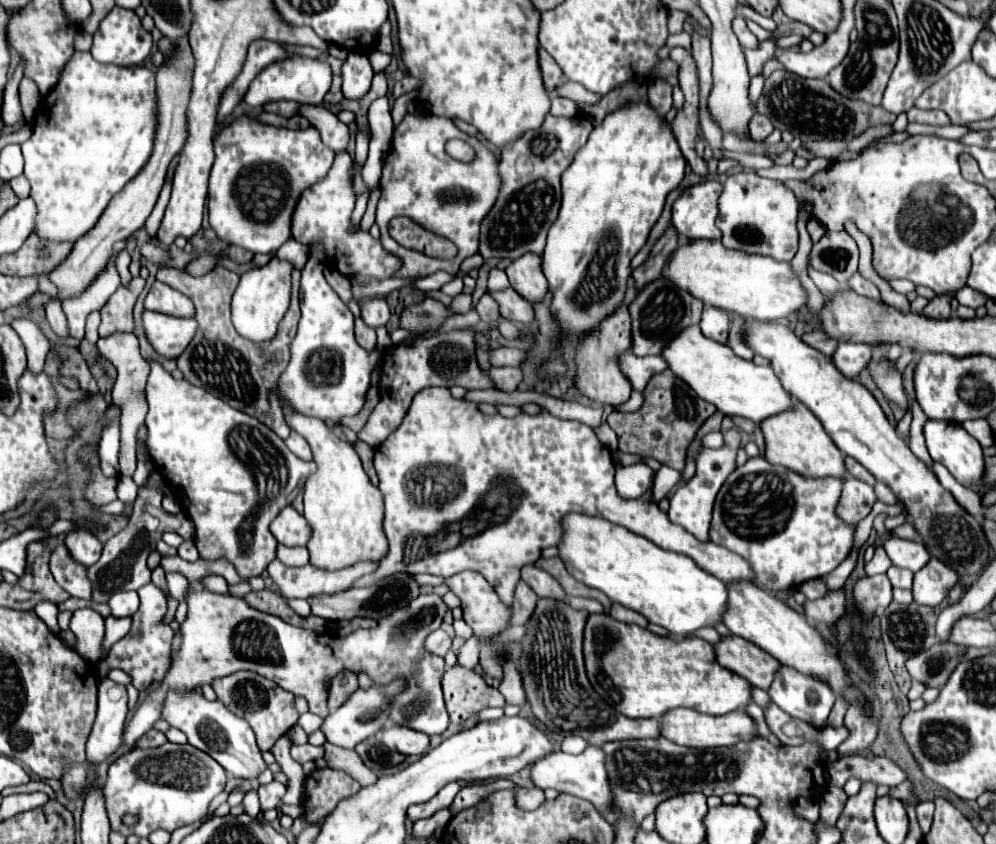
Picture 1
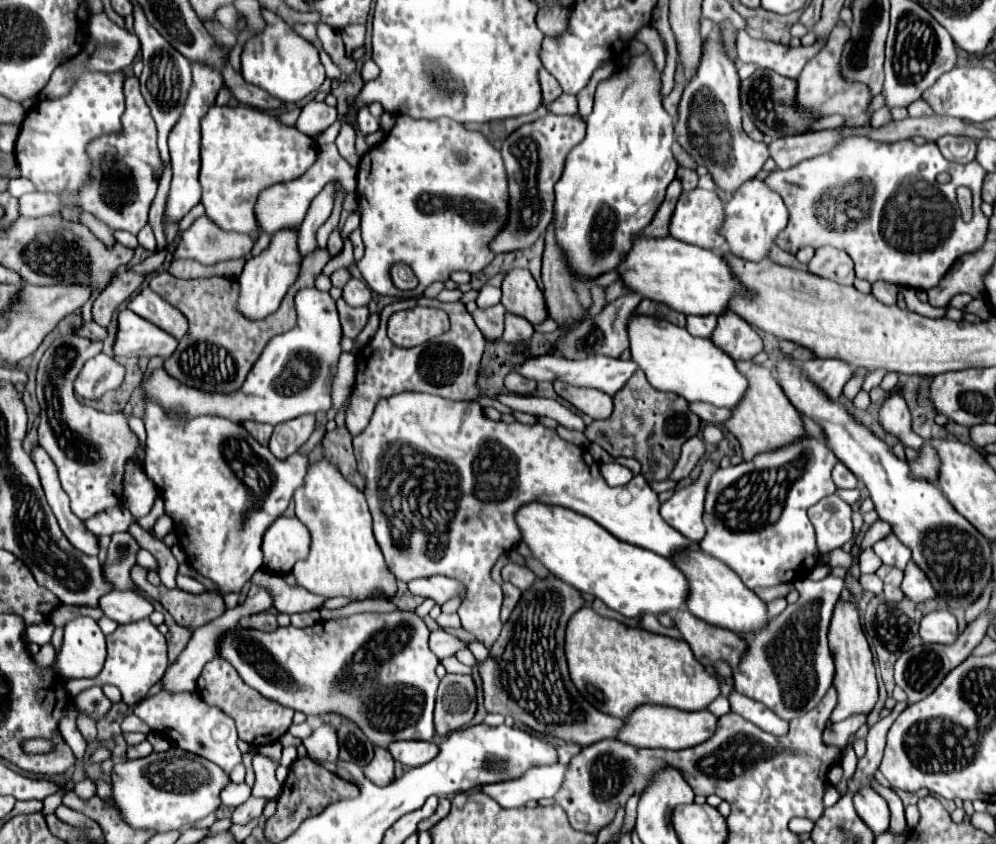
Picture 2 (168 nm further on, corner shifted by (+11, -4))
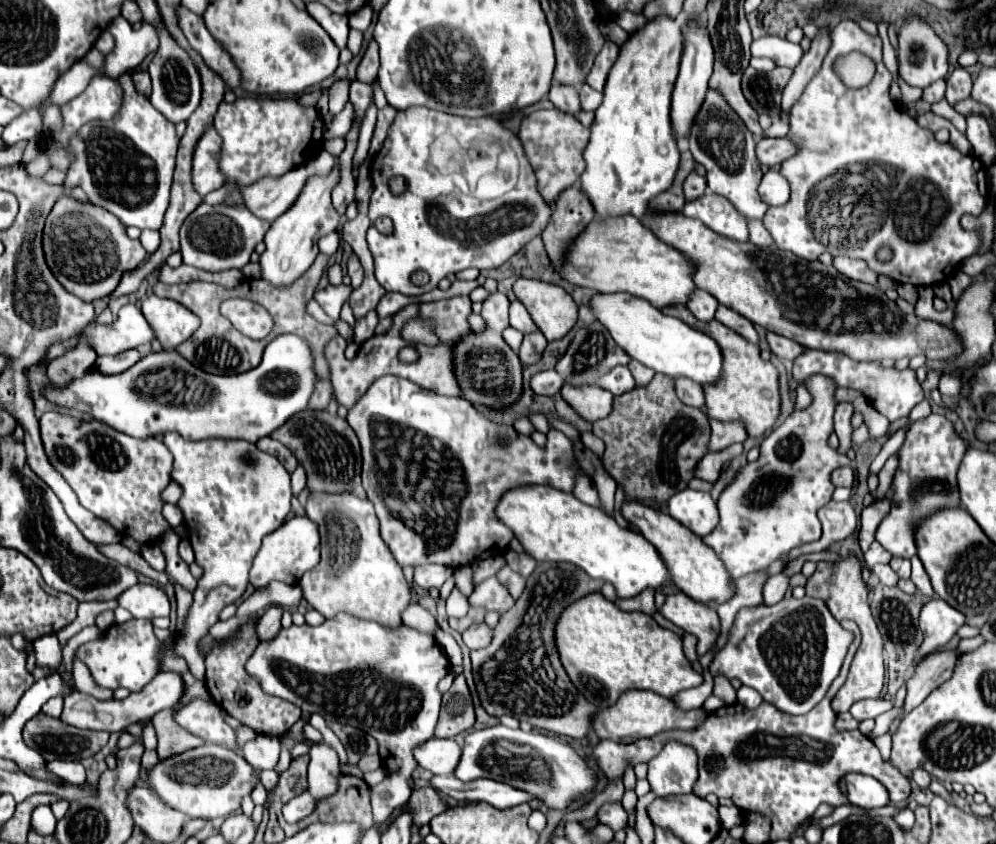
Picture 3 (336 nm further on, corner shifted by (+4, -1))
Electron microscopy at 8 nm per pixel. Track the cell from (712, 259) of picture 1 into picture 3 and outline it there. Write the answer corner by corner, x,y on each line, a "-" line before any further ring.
632,215
592,221
590,227
570,247
560,275
580,287
590,287
600,293
632,293
648,299
654,307
688,305
690,295
698,289
694,283
696,265
680,255
668,243
662,243
652,229

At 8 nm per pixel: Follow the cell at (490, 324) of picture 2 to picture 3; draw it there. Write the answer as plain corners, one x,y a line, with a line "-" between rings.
518,299
510,301
510,325
512,325
514,329
522,331
522,333
530,333
530,331
536,329
532,317
528,315
526,307
524,307

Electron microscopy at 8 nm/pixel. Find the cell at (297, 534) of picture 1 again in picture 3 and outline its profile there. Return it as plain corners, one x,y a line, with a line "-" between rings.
292,517
282,523
274,533
266,535
262,541
262,549
254,559
254,573
250,573
250,583
258,589
268,585
270,581
284,581
284,583
298,583
300,577
316,567
320,561
320,537
318,527
308,517

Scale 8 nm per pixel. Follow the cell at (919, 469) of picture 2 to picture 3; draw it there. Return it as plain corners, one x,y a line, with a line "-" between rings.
928,415
926,419
920,419
910,425
906,433
906,441
900,455
900,465
894,473
894,499
896,507
890,509
890,513
884,517
876,531
876,541
892,553
892,557
904,557
912,559
916,555
914,545
914,523
918,523
918,517
932,513
936,507
944,505
960,505
958,495
958,483
956,483
956,471
964,457
964,443
956,435
952,423
942,415

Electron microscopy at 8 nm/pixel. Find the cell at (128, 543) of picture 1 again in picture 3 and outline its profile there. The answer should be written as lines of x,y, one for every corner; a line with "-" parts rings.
132,349
126,353
114,355
114,357
98,357
94,369
102,375
118,375
118,373
124,373
126,369
130,369
134,363
138,363
138,359
140,359
140,353
136,349

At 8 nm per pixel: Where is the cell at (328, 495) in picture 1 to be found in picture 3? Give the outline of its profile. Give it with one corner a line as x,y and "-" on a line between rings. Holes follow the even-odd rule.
310,491
306,515
320,529
322,561
300,579
304,599
326,619
338,611
348,611
360,619
374,619
382,625
398,627
402,623
400,613
410,605
410,587
402,575
402,567
394,561
380,537
372,503
354,493
-
330,527
340,531
330,531

